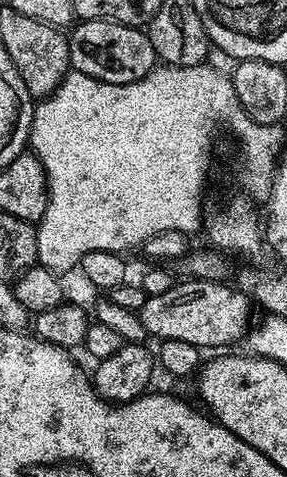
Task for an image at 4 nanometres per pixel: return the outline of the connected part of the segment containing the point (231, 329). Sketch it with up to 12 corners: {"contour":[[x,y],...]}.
{"contour":[[183,278],[138,312],[148,337],[223,350],[252,323],[246,291]]}

